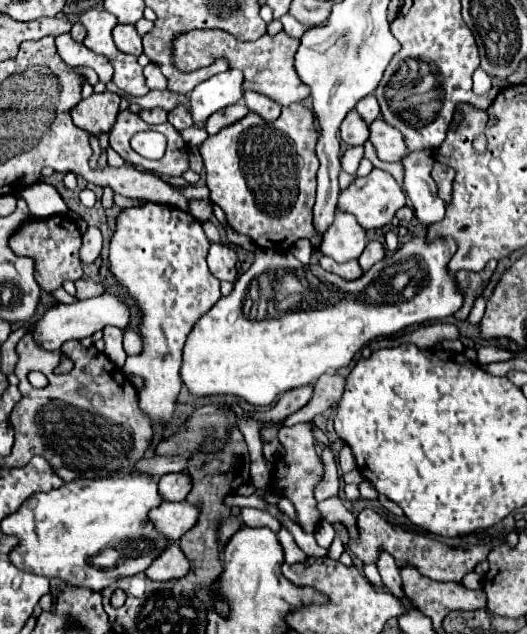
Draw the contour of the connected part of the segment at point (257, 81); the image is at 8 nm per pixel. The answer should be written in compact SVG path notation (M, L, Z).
M196 29L180 35L174 41L174 63L178 69L186 71L186 69L206 67L216 59L224 59L228 61L230 69L240 69L244 73L244 83L242 83L244 91L256 91L270 97L272 101L278 101L278 105L290 105L310 95L308 87L296 77L294 71L296 49L298 49L298 41L288 37L284 31L280 31L274 37L264 35L256 41L242 43L222 29Z

